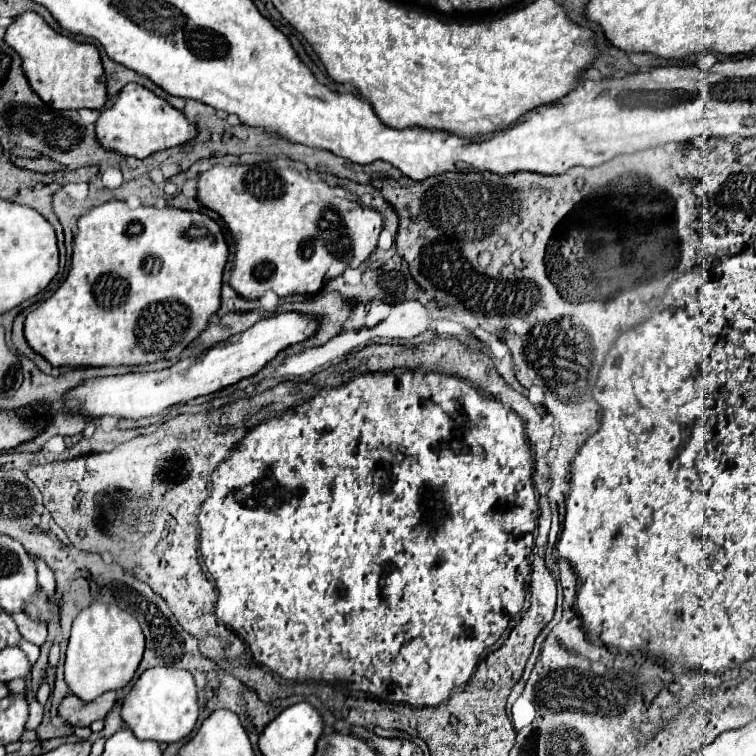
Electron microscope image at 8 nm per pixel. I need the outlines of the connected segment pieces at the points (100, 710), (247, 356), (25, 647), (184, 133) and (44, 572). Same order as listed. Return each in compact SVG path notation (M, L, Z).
M106 692L92 702L82 702L80 698L70 694L60 702L58 714L70 726L90 726L94 720L104 718L112 710L114 702L116 702L116 692Z
M284 312L256 322L244 334L228 338L228 342L216 344L196 358L184 358L174 366L158 372L134 372L124 376L96 378L74 388L66 396L66 406L86 416L120 416L120 418L144 418L156 416L174 404L186 404L198 396L220 392L226 386L258 374L268 362L272 362L288 346L300 344L314 336L320 328L316 316Z
M20 640L20 642L18 642L18 646L22 648L22 652L30 658L30 664L34 666L34 664L36 664L36 660L38 660L38 656L40 656L40 648L38 648L36 644L28 642L28 640Z
M128 84L116 98L116 102L102 110L96 122L96 136L106 150L120 152L124 156L148 158L154 152L184 144L198 136L198 128L180 110L172 108L166 100L140 84Z
M34 558L37 567L38 584L43 590L47 590L48 598L52 600L51 598L53 598L56 589L54 574L42 559Z

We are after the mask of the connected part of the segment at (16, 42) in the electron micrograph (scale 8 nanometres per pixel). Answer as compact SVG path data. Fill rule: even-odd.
M24 12L14 20L4 38L22 58L24 72L32 90L56 110L102 110L108 98L106 76L100 62L98 48L90 42L76 42L46 24L36 12Z

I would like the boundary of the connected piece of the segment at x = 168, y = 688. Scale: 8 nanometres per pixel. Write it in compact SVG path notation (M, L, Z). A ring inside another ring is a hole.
M172 666L144 670L138 682L122 700L120 716L140 740L156 740L170 744L186 738L194 730L198 720L198 694L192 674Z

